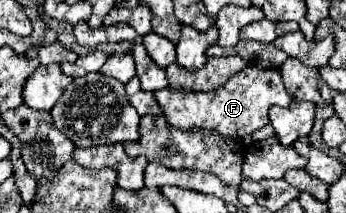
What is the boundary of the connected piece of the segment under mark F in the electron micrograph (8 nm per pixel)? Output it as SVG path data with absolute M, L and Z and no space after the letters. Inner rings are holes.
M247 66L243 72L235 74L221 90L215 92L183 92L173 88L163 88L155 92L157 102L163 108L163 116L175 128L207 128L217 130L223 136L245 138L255 130L269 124L267 110L271 106L287 106L293 98L287 94L279 70Z

